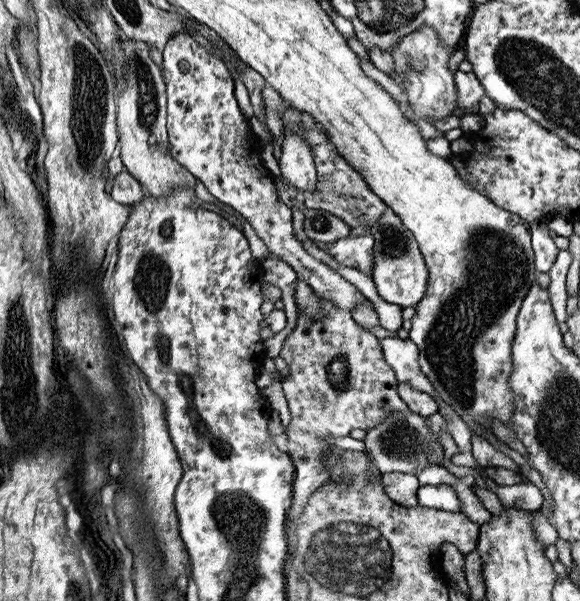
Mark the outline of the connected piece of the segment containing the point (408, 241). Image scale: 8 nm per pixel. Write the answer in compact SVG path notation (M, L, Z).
M387 208L381 218L375 222L373 228L373 238L375 238L375 246L373 246L373 282L377 288L377 296L383 302L389 304L399 304L403 308L413 306L421 302L421 298L425 296L427 290L427 276L429 270L425 266L423 254L415 242L415 236L411 230L407 230L401 222L401 218Z

